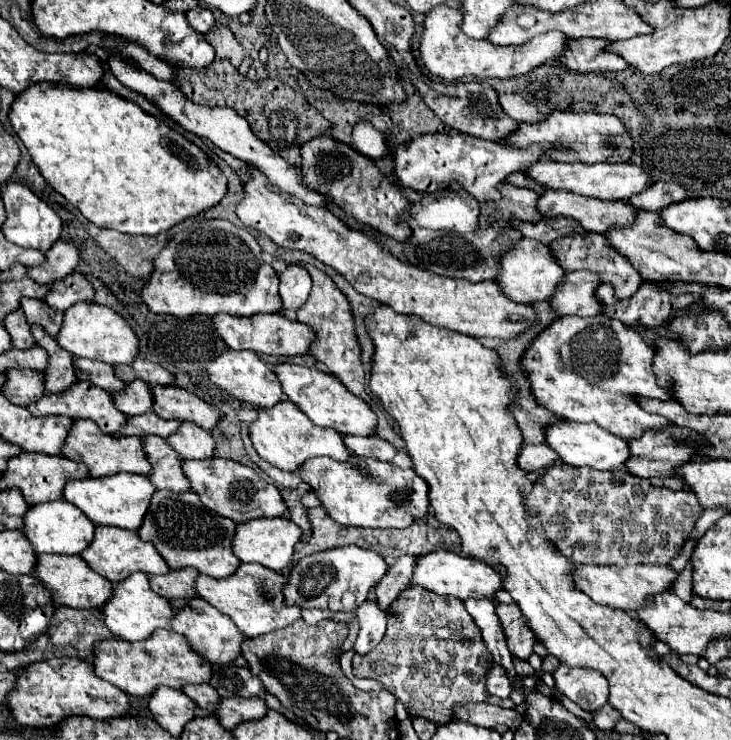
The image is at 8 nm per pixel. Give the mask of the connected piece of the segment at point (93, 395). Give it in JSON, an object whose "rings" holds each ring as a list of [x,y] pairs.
{"rings":[[[78,381],[64,393],[46,393],[46,399],[40,399],[28,409],[36,417],[66,415],[72,419],[92,419],[102,431],[110,435],[116,433],[128,419],[116,409],[108,391],[102,391],[100,387],[94,387],[86,381]]]}

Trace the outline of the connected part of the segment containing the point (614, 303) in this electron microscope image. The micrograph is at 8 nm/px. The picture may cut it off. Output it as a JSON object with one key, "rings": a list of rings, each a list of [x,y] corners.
{"rings":[[[644,281],[640,285],[640,289],[628,297],[628,299],[618,299],[614,295],[614,289],[612,285],[608,283],[602,283],[596,291],[596,297],[598,301],[604,305],[604,311],[606,317],[612,317],[612,319],[620,319],[622,323],[626,325],[646,325],[646,327],[658,327],[660,323],[666,323],[670,321],[678,309],[684,309],[686,305],[690,303],[698,303],[700,301],[700,295],[672,295],[670,291],[666,291],[662,285],[658,285],[656,281]]]}

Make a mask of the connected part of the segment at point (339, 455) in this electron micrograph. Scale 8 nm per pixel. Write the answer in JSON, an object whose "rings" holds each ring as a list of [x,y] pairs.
{"rings":[[[282,401],[270,409],[262,409],[258,413],[258,421],[250,423],[250,439],[258,451],[258,455],[272,463],[274,467],[288,471],[288,473],[296,473],[300,471],[300,467],[314,457],[320,455],[328,455],[334,461],[348,461],[350,453],[348,447],[342,441],[342,435],[338,435],[338,431],[326,431],[322,427],[314,427],[314,423],[310,423],[310,419],[306,419],[306,413],[298,407],[294,407],[294,403],[290,401]]]}

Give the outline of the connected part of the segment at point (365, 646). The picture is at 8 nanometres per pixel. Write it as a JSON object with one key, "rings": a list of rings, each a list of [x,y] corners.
{"rings":[[[368,599],[356,609],[356,619],[360,623],[360,633],[354,649],[356,653],[364,655],[382,641],[386,631],[386,611],[382,611],[374,599]]]}

